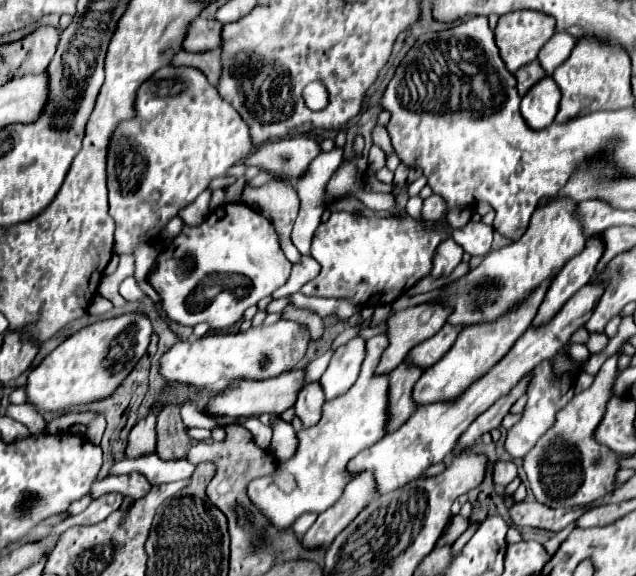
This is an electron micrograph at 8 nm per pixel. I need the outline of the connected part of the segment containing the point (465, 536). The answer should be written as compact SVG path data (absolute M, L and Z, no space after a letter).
M481 522L471 523L468 529L455 541L453 544L452 551L454 551L454 555L458 555L458 553L462 550L464 545L470 540L474 532L480 526Z

